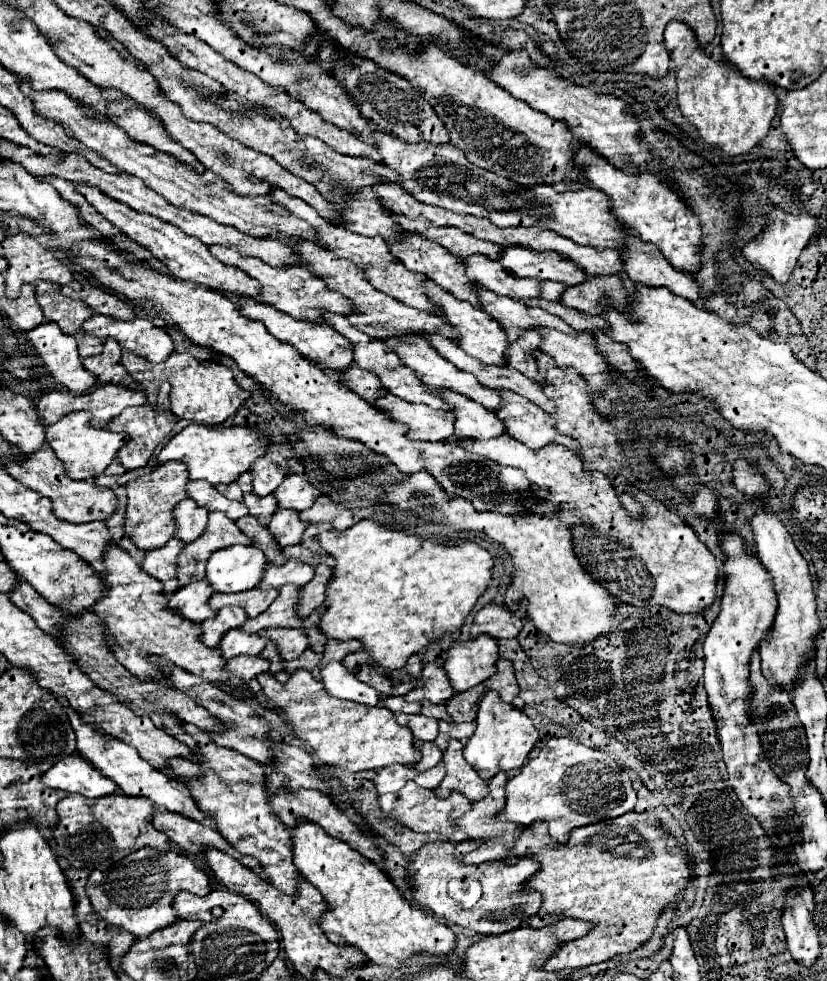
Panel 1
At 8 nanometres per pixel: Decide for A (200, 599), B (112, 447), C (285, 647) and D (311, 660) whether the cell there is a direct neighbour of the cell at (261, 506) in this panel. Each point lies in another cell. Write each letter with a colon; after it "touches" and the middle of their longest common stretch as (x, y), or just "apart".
A: apart
B: apart
C: apart
D: apart

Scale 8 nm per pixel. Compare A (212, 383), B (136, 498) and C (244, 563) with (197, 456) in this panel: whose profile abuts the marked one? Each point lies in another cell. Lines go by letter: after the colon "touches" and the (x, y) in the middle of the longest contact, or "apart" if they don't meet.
A: touches (209, 425)
B: touches (182, 463)
C: apart

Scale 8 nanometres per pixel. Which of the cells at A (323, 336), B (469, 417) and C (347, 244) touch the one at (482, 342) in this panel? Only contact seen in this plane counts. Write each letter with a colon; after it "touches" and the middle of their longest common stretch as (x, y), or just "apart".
A: apart
B: apart
C: touches (432, 300)

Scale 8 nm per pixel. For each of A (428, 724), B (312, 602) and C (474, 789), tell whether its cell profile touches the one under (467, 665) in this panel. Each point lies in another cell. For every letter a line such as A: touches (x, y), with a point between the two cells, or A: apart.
A: apart
B: apart
C: apart

